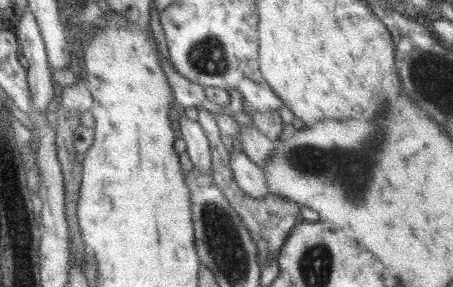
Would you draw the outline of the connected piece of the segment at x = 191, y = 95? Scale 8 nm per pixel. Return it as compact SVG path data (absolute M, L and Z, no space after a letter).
M155 47L155 52L157 52L157 58L159 58L159 64L163 68L163 74L171 86L171 92L173 92L173 99L183 107L199 107L204 95L204 87L199 85L197 82L189 81L186 77L177 73L174 67L171 65L169 59L165 59L162 54Z

